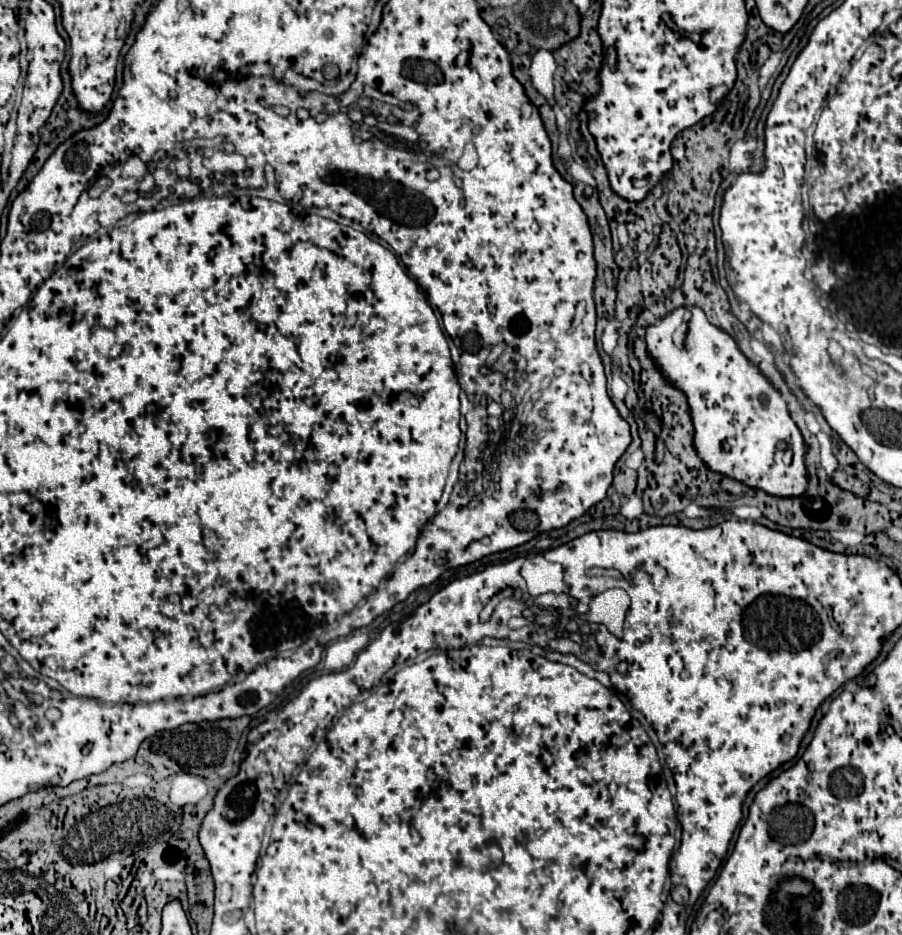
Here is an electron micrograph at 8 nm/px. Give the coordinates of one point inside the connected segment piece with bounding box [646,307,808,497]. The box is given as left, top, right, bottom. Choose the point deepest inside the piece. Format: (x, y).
(739, 417)

